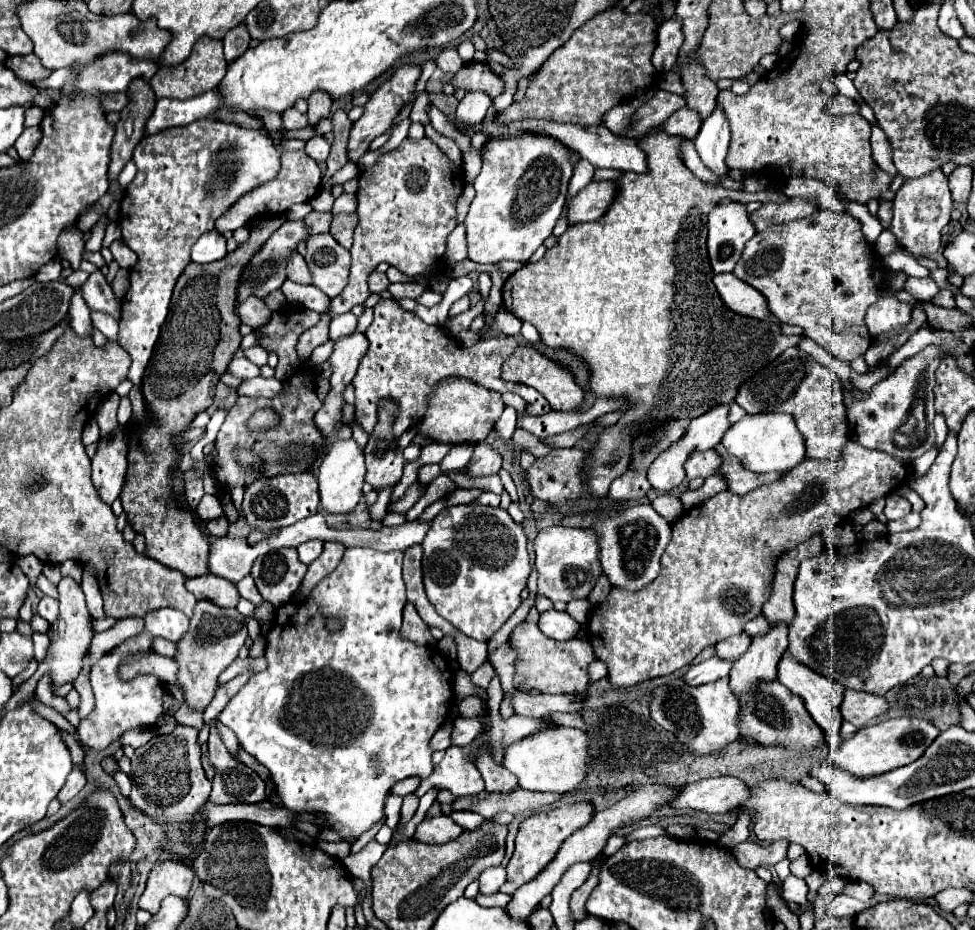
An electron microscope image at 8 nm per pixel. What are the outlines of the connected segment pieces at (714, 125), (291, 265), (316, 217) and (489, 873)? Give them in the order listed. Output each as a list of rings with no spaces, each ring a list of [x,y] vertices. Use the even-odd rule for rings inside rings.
[[[718,107],[702,123],[700,133],[696,135],[694,143],[696,143],[696,151],[702,159],[702,163],[716,177],[726,177],[728,175],[726,155],[728,155],[728,145],[730,145],[730,127]]]
[[[294,251],[294,255],[290,255],[290,259],[286,259],[286,277],[294,283],[306,283],[306,285],[312,283],[306,261],[298,251]]]
[[[310,211],[304,217],[306,227],[310,227],[310,233],[328,233],[330,231],[330,221],[332,221],[330,213],[318,213],[318,211]]]
[[[502,865],[490,867],[482,871],[480,875],[480,893],[484,895],[494,895],[500,891],[500,887],[506,883],[506,869]]]

